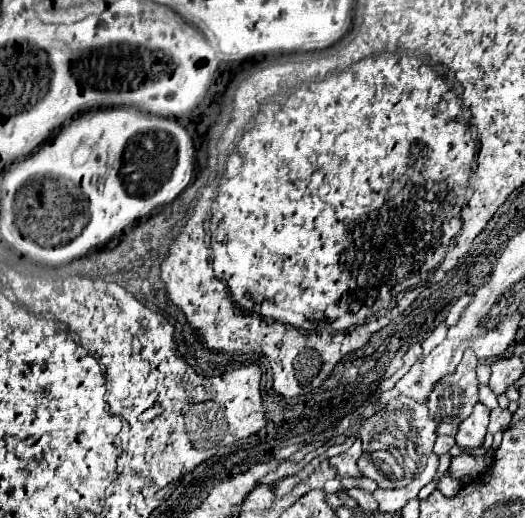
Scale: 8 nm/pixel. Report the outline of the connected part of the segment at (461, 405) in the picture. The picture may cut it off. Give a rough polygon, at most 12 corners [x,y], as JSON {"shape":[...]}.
{"shape":[[477,357],[435,383],[427,407],[437,435],[455,435],[477,403]]}

